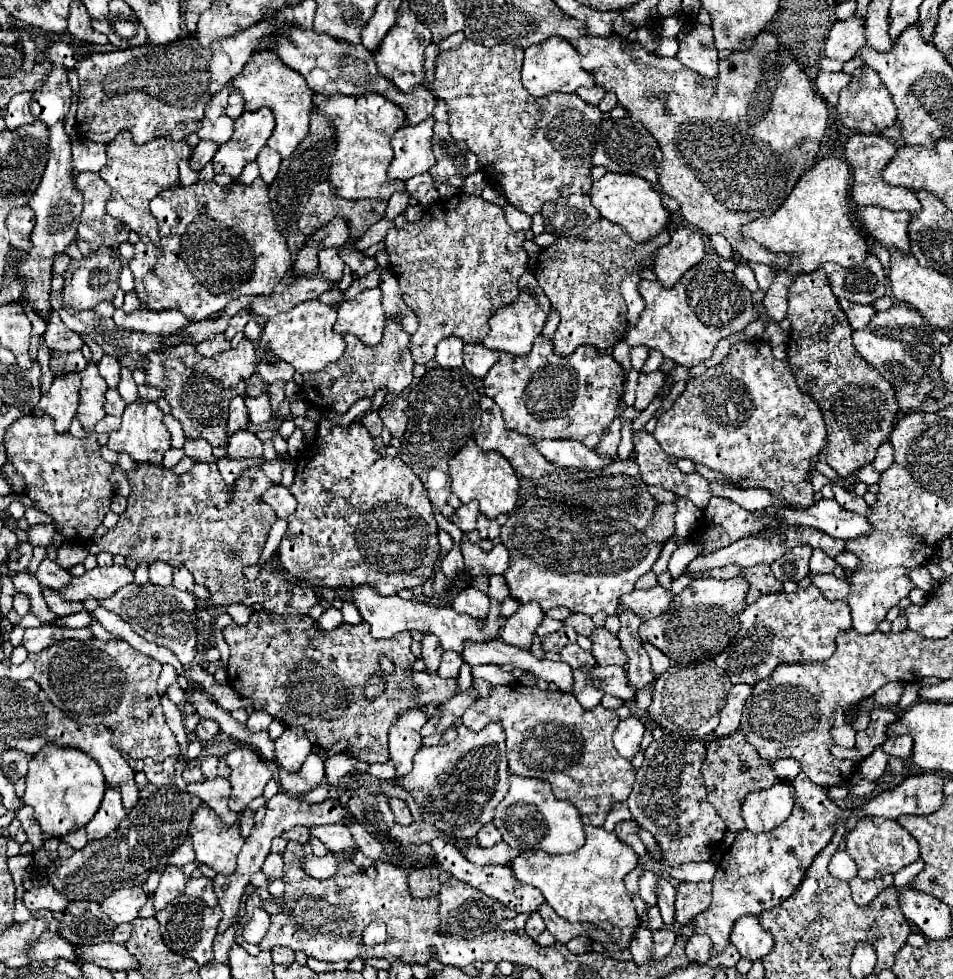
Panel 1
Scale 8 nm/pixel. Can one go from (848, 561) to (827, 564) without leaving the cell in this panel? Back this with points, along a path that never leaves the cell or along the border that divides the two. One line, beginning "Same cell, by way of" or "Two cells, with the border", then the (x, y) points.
Two cells, with the border (835, 558), (836, 563), (838, 563), (838, 565), (840, 565), (840, 567), (842, 567), (842, 569), (844, 569), (844, 571), (847, 571), (849, 574)

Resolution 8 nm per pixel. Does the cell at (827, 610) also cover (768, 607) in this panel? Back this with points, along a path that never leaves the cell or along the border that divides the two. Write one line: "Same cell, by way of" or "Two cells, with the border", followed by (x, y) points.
Same cell, by way of (797, 604), (787, 608)

